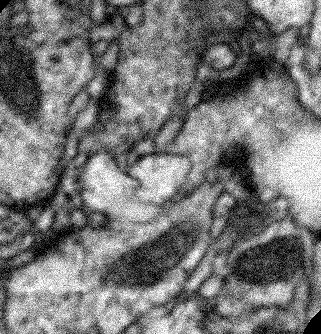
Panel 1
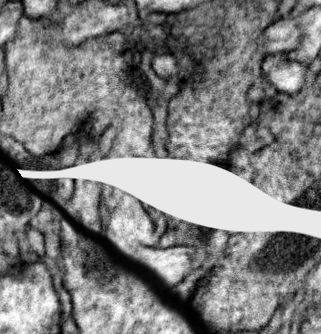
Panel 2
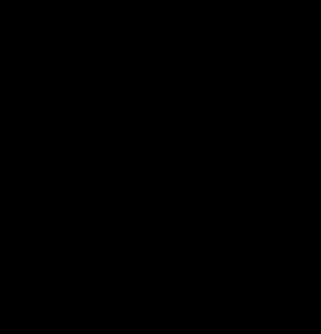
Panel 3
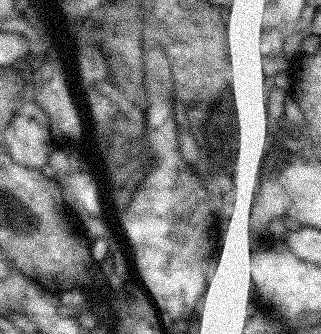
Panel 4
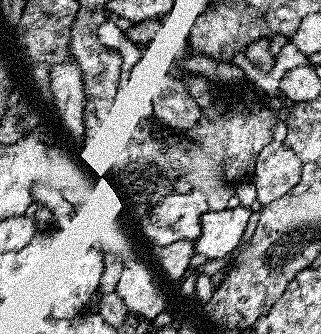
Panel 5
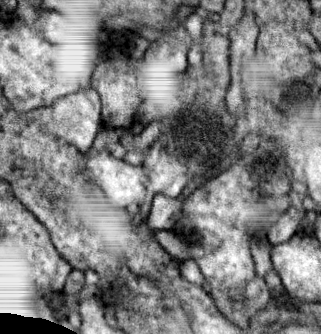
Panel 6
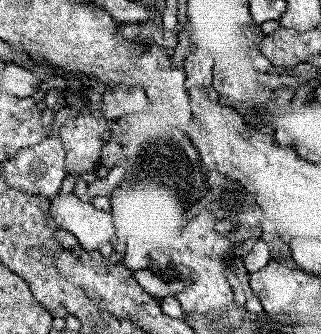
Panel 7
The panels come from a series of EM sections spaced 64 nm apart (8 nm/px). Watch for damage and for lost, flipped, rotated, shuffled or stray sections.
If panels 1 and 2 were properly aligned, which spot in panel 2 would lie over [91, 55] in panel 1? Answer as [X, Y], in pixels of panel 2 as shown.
[266, 147]

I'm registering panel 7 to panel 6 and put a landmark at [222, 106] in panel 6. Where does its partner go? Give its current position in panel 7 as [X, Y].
[186, 140]

